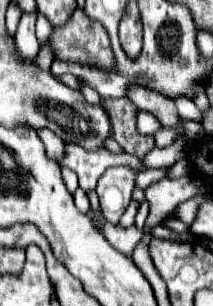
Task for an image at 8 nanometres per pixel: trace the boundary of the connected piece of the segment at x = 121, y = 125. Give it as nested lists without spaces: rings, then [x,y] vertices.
[[[102,99],[101,106],[107,110],[113,122],[113,138],[123,146],[127,154],[143,158],[155,146],[155,140],[153,136],[139,134],[136,124],[138,108],[132,102],[127,102],[127,99]]]

